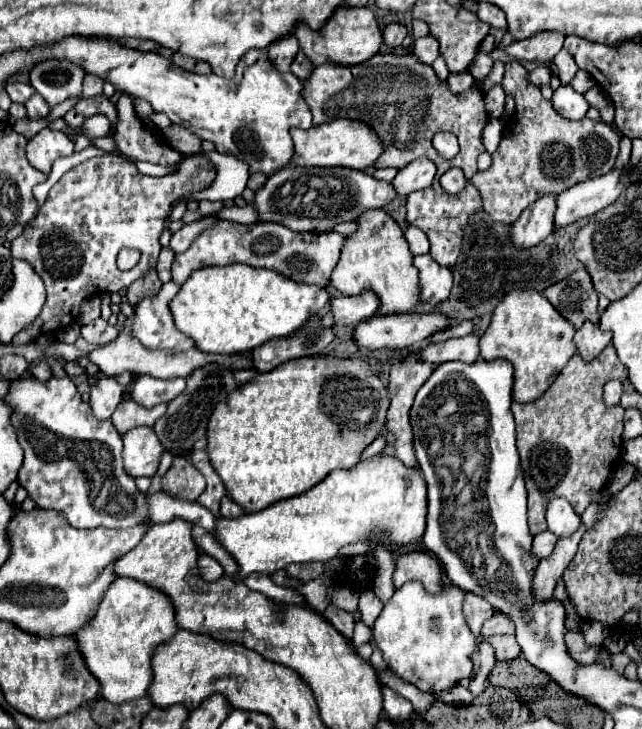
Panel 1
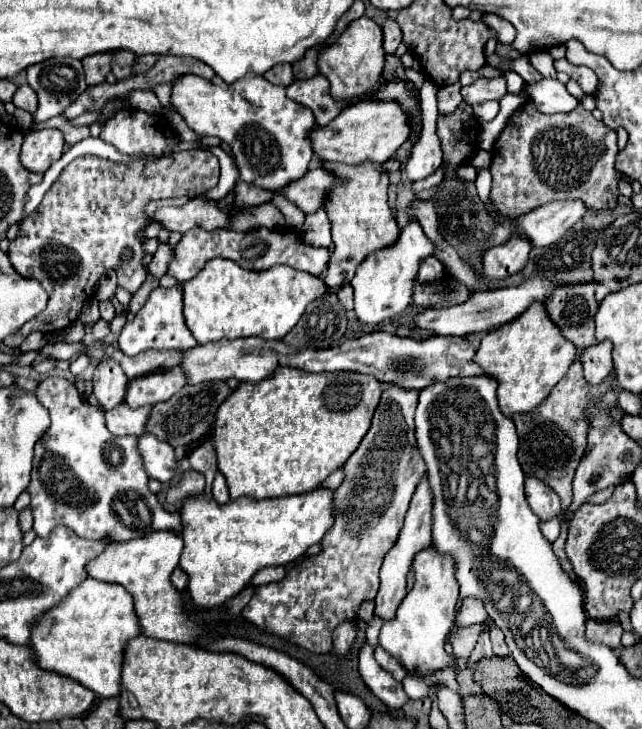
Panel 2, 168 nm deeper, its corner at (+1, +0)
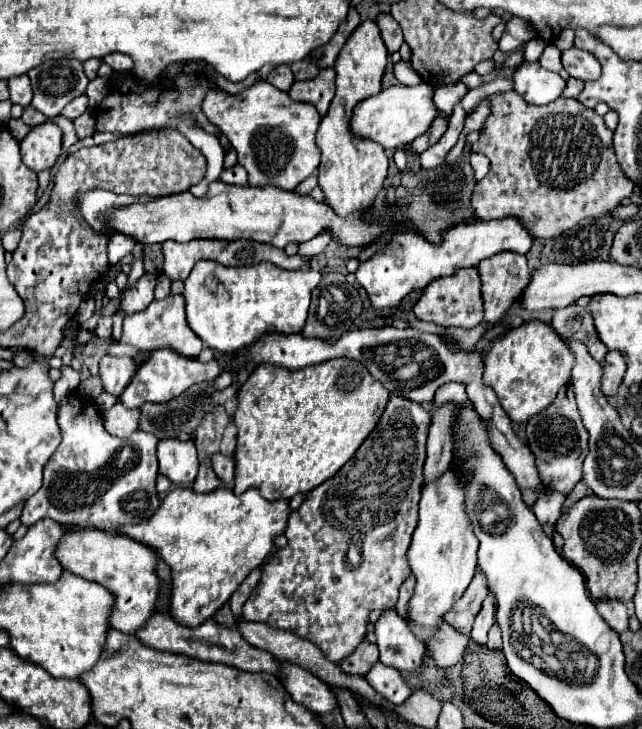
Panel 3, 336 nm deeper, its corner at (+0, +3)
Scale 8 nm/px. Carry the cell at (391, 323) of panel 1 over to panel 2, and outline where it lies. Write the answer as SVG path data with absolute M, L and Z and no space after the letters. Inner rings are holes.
M528 279L518 287L506 287L506 289L496 289L496 291L476 291L468 301L454 305L454 307L444 307L444 309L424 309L414 317L414 327L420 327L424 331L430 331L430 335L444 335L444 337L454 337L454 335L468 335L468 333L482 333L496 329L512 319L516 319L520 313L524 313L530 303L534 301L546 301L548 293L556 287L556 283L548 279Z

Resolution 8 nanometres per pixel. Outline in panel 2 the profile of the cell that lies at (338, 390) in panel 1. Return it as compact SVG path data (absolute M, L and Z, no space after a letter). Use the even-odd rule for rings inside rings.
M282 367L274 377L258 381L258 385L240 383L218 407L212 435L218 455L218 471L226 477L230 499L268 499L308 493L320 487L322 481L342 467L358 449L370 429L380 393L380 383L372 375L354 371L306 373L304 369Z

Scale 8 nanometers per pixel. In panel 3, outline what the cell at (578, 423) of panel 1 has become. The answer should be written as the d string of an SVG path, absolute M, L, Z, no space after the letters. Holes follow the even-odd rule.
M563 386L555 402L527 422L527 444L535 454L539 476L547 488L557 490L561 494L569 494L583 476L583 460L589 450L587 440L587 430L581 422L577 404L573 402L571 386Z

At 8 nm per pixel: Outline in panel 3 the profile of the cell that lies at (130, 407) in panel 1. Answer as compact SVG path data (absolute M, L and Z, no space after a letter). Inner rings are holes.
M117 402L113 408L105 410L101 414L101 418L103 418L103 424L109 430L109 434L117 436L117 438L131 436L131 432L135 432L139 426L139 410L125 408L121 402Z

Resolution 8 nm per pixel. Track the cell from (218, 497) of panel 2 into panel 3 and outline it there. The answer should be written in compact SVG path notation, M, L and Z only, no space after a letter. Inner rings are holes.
M221 452L211 456L211 468L215 470L215 474L219 476L221 482L231 484L235 478L235 458L233 456L225 456Z

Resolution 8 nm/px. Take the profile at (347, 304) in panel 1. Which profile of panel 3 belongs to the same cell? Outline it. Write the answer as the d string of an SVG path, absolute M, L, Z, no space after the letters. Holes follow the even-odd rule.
M517 218L461 224L457 228L451 228L449 232L443 232L443 244L439 246L429 244L421 234L407 230L403 234L397 234L381 252L363 262L357 268L355 276L357 282L367 290L375 310L385 310L397 306L411 290L423 290L429 282L433 282L433 278L451 276L459 268L477 266L483 258L491 258L493 254L505 250L527 254L531 244L533 236L527 234L527 230L523 230Z

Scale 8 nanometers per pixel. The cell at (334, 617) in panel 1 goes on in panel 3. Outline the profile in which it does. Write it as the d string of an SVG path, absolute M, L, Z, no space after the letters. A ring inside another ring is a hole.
M367 640L359 644L359 648L347 656L343 662L341 662L341 668L347 672L347 674L355 674L355 676L365 676L367 670L371 670L371 666L377 662L379 654L377 654L377 646L375 644L369 644Z

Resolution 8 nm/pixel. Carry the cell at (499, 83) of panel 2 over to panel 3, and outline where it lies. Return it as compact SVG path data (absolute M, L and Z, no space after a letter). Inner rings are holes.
M453 82L453 84L443 84L435 88L435 104L437 108L441 110L441 114L445 116L445 120L449 122L449 119L453 113L453 108L457 104L457 100L467 92L467 86L463 82Z

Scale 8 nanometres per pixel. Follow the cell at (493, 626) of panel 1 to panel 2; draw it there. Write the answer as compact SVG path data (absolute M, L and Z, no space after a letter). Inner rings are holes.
M478 623L478 625L470 625L470 627L464 627L464 629L458 629L454 635L452 635L452 645L454 645L454 653L458 657L468 657L478 641L478 637L482 635L486 623Z

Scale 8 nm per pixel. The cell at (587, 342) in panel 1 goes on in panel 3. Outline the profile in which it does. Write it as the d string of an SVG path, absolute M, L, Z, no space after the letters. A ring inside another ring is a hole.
M617 350L607 354L607 362L603 364L603 378L601 378L601 392L605 396L617 396L623 374L625 374L625 358Z

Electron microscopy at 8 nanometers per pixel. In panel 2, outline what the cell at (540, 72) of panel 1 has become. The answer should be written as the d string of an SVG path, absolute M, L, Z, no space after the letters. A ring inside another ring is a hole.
M560 59L560 61L554 61L554 69L556 71L564 71L568 75L572 75L578 85L582 87L582 91L588 95L594 95L596 93L596 87L598 87L598 75L588 69L588 67L576 67L576 65L570 65L566 59Z

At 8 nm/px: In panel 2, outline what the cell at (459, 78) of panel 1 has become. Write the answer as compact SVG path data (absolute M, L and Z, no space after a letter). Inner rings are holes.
M460 83L440 87L440 91L438 91L438 111L440 113L452 113L460 105L460 101L462 101L460 89L462 89Z

